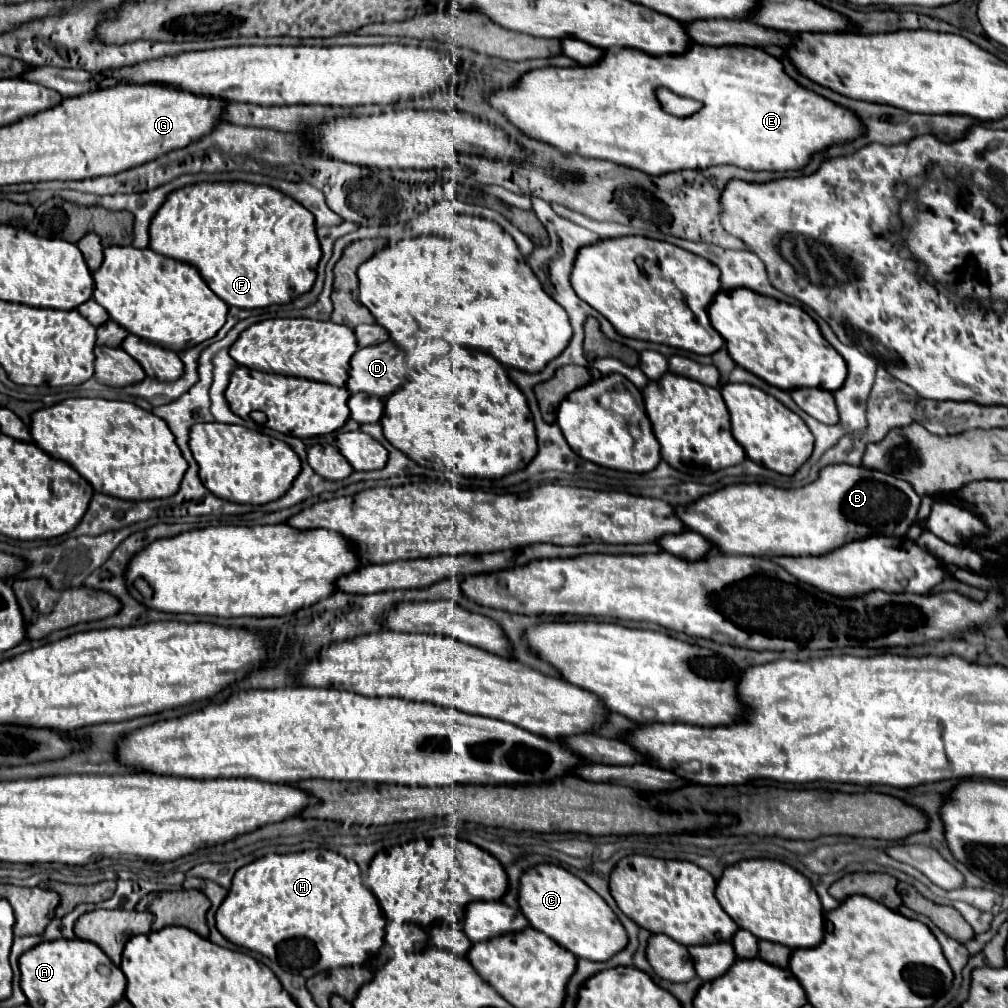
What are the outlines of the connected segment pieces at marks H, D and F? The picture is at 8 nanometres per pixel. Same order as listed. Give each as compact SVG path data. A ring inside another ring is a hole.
M304 850L304 852L296 852L296 854L268 854L264 858L258 858L246 866L242 866L232 880L232 888L224 900L224 904L218 908L216 912L216 926L218 930L234 944L250 948L254 952L260 952L264 956L268 956L270 960L278 962L282 968L286 968L288 972L296 972L304 978L314 976L316 972L322 970L330 970L330 968L338 968L338 966L356 966L356 964L364 964L370 956L374 956L382 944L384 944L384 926L386 926L386 918L382 916L382 910L378 906L376 896L364 886L362 882L362 872L358 868L356 862L346 860L344 856L332 852L332 850Z
M390 340L378 346L360 348L350 360L350 374L346 388L354 392L368 392L378 398L388 398L406 380L406 354Z
M200 182L200 184L192 184L192 186L184 186L180 190L174 190L172 194L168 194L166 202L160 206L160 210L152 218L150 244L148 246L158 254L188 262L194 268L198 268L198 272L202 274L206 284L226 304L238 306L238 308L264 308L264 306L270 306L270 304L286 304L286 302L302 296L304 292L308 292L312 288L312 284L316 280L316 266L318 266L318 260L322 256L318 238L316 238L316 226L314 226L312 214L302 204L296 204L296 200L292 200L290 196L284 196L280 190L272 190L270 186L256 186L256 184L246 184L246 182Z

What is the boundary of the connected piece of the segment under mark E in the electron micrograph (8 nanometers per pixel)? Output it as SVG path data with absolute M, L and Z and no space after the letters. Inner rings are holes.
M692 44L686 52L682 54L670 54L670 56L650 56L646 52L640 50L632 50L632 48L608 48L602 56L602 60L598 60L592 66L572 66L572 68L538 68L538 70L530 70L524 76L520 76L520 80L512 86L512 88L502 88L492 92L488 98L488 104L498 110L500 114L504 114L508 118L508 122L512 122L522 134L526 134L528 138L540 140L544 144L554 146L556 150L560 150L562 154L580 154L584 158L598 158L598 160L608 160L620 166L628 166L652 176L660 176L666 172L676 172L676 170L686 170L686 168L710 168L710 166L718 166L718 164L734 164L746 170L798 170L802 168L810 156L814 152L818 152L820 148L826 148L828 144L834 144L836 140L854 140L856 136L860 136L860 124L856 124L856 116L852 116L852 112L844 112L844 108L836 108L834 104L828 104L828 100L824 100L822 96L816 96L814 92L808 92L806 88L800 88L800 84L796 84L790 76L786 76L786 72L782 70L782 64L772 58L770 54L762 52L760 48L752 48L752 46L700 46L700 44ZM658 86L666 86L672 92L686 96L686 98L694 98L698 102L702 102L702 110L688 116L688 118L676 118L672 114L666 114L658 100L654 90Z

